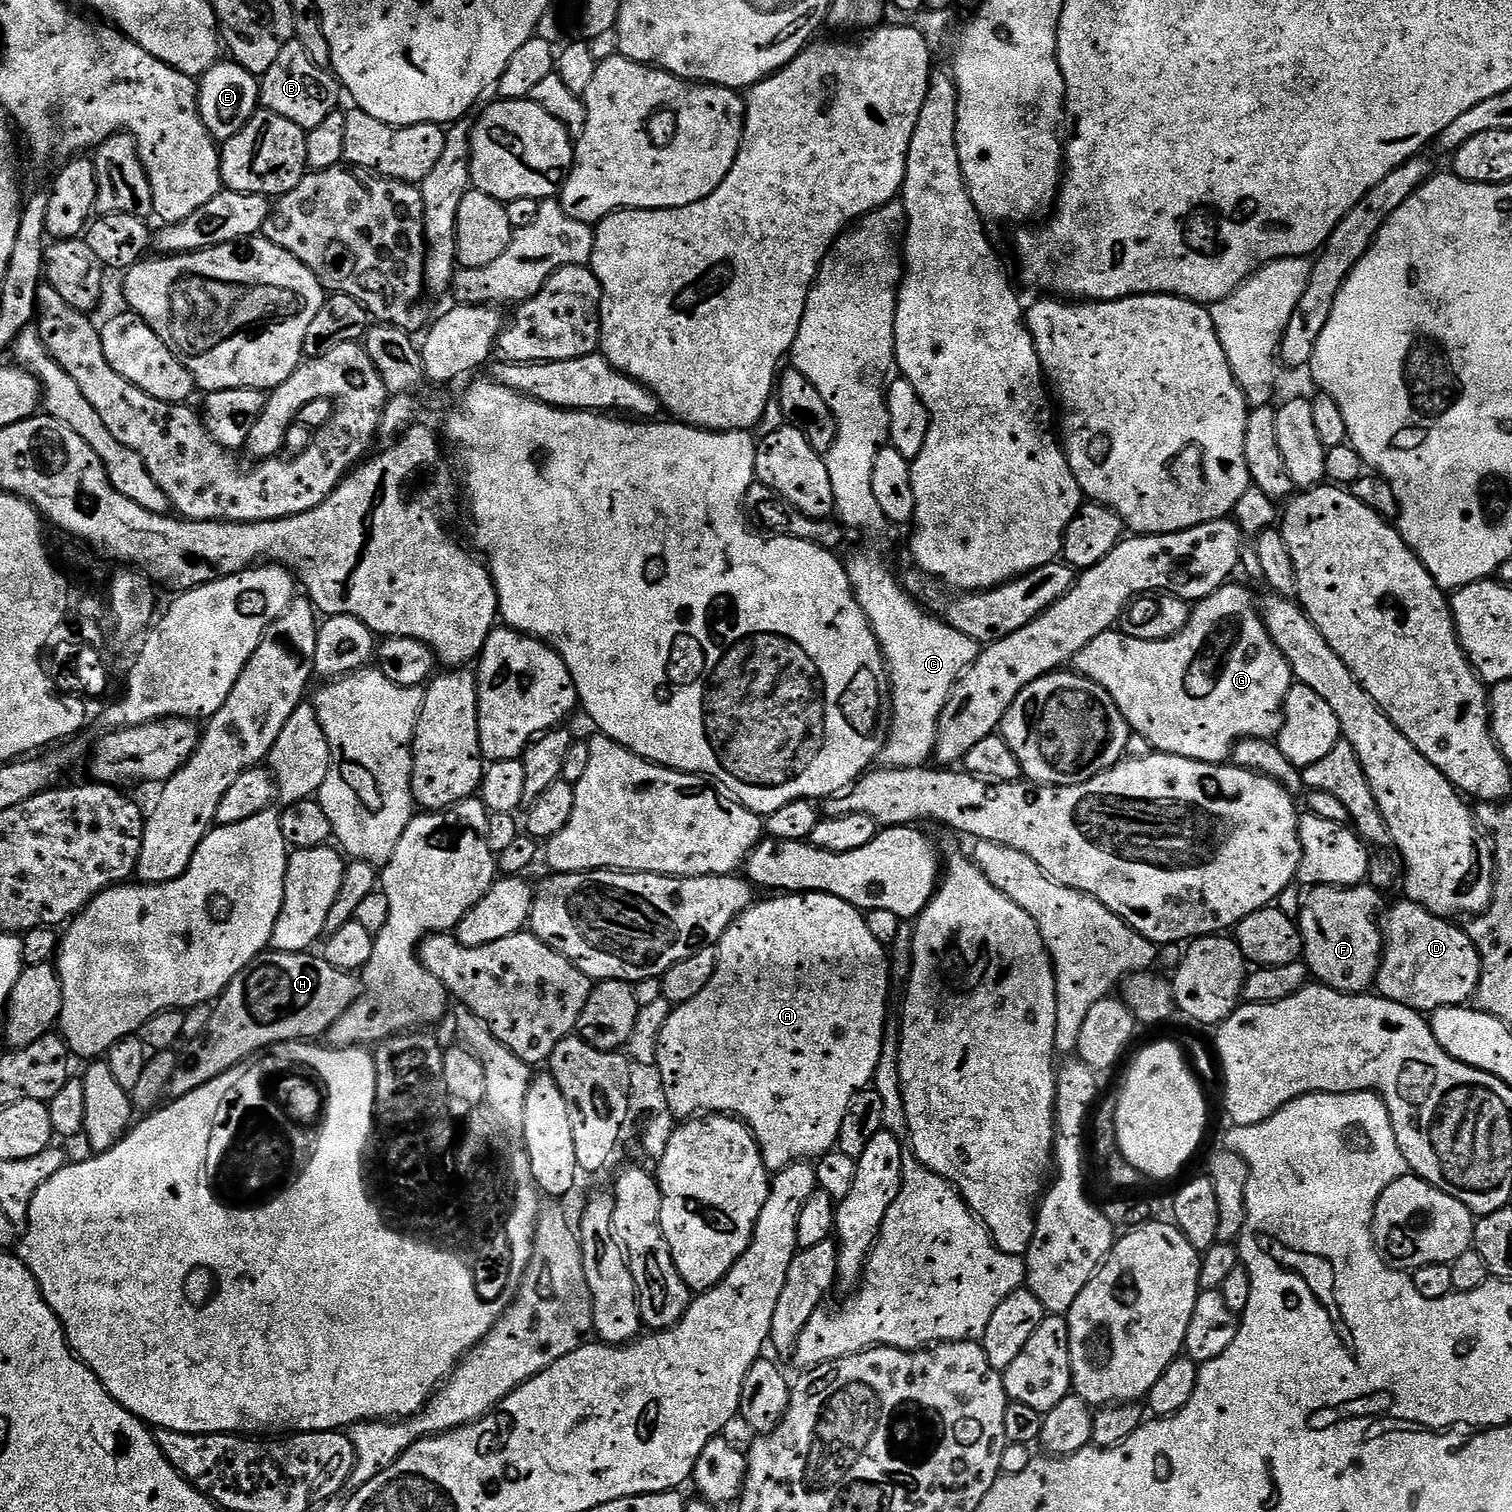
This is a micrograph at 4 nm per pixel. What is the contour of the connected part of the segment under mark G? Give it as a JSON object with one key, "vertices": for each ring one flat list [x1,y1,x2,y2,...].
{"vertices":[[1229,582,1214,594,1207,596,1205,600,1195,601,1194,607,1188,613,1186,626,1177,636,1171,636,1165,640,1143,640,1142,638,1130,638,1119,630,1109,630,1098,634,1098,638,1094,638,1094,642,1090,642,1090,646,1086,646,1070,661,1071,667,1079,675,1098,682,1098,686,1102,686,1102,690,1106,690,1106,694,1110,694,1110,698,1114,698,1118,710,1122,710,1122,714,1126,718,1129,729,1142,734,1142,738,1146,738,1146,742,1150,742,1156,752,1165,752,1171,756,1181,756,1207,764,1222,764,1231,757,1232,748,1240,740,1270,740,1280,735,1280,727,1284,721,1284,699,1292,688,1294,677,1282,650,1278,650,1278,646,1274,646,1274,642,1270,638,1268,628,1264,624,1264,617,1260,614,1258,600,1252,597,1250,589,1243,588,1242,585,1236,583]]}

